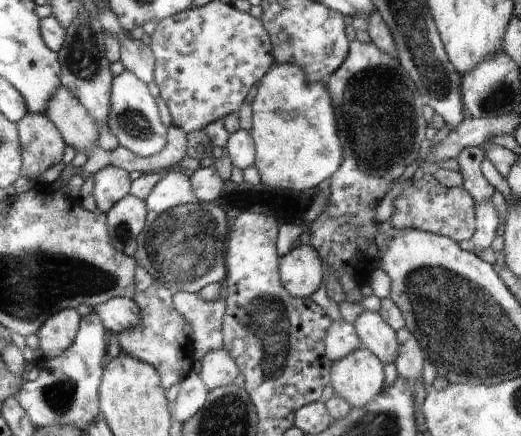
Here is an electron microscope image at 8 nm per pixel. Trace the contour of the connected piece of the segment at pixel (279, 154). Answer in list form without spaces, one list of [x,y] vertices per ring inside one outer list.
[[[293,63],[275,64],[259,81],[251,106],[251,138],[255,145],[255,164],[262,183],[280,190],[304,192],[316,188],[322,180],[335,175],[343,163],[342,142],[339,141],[338,122],[334,102],[326,81],[312,82],[302,68]]]

